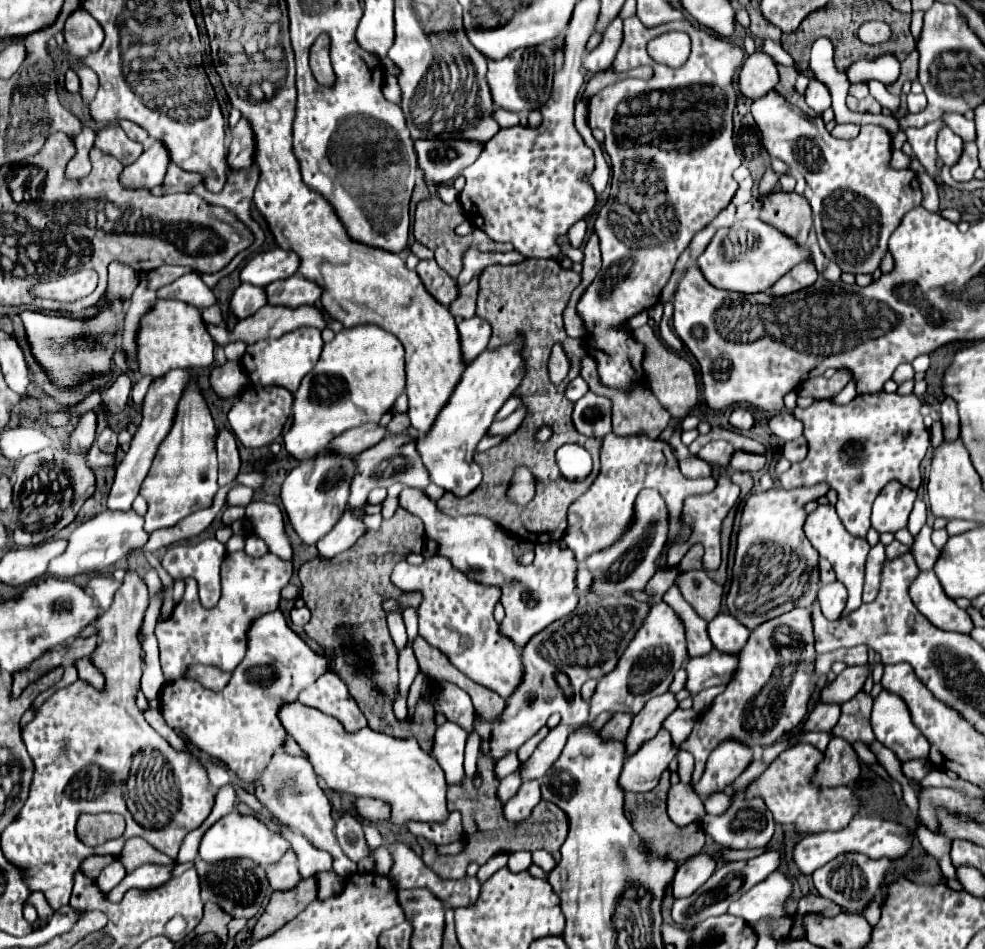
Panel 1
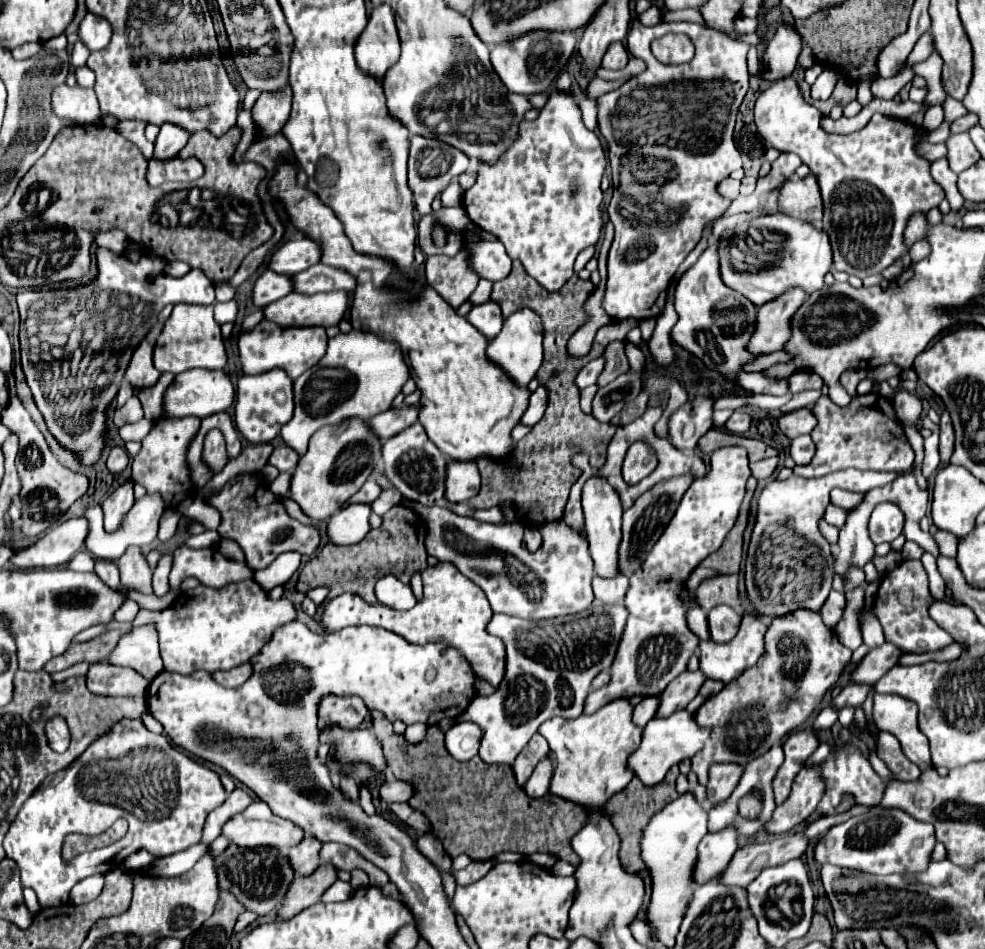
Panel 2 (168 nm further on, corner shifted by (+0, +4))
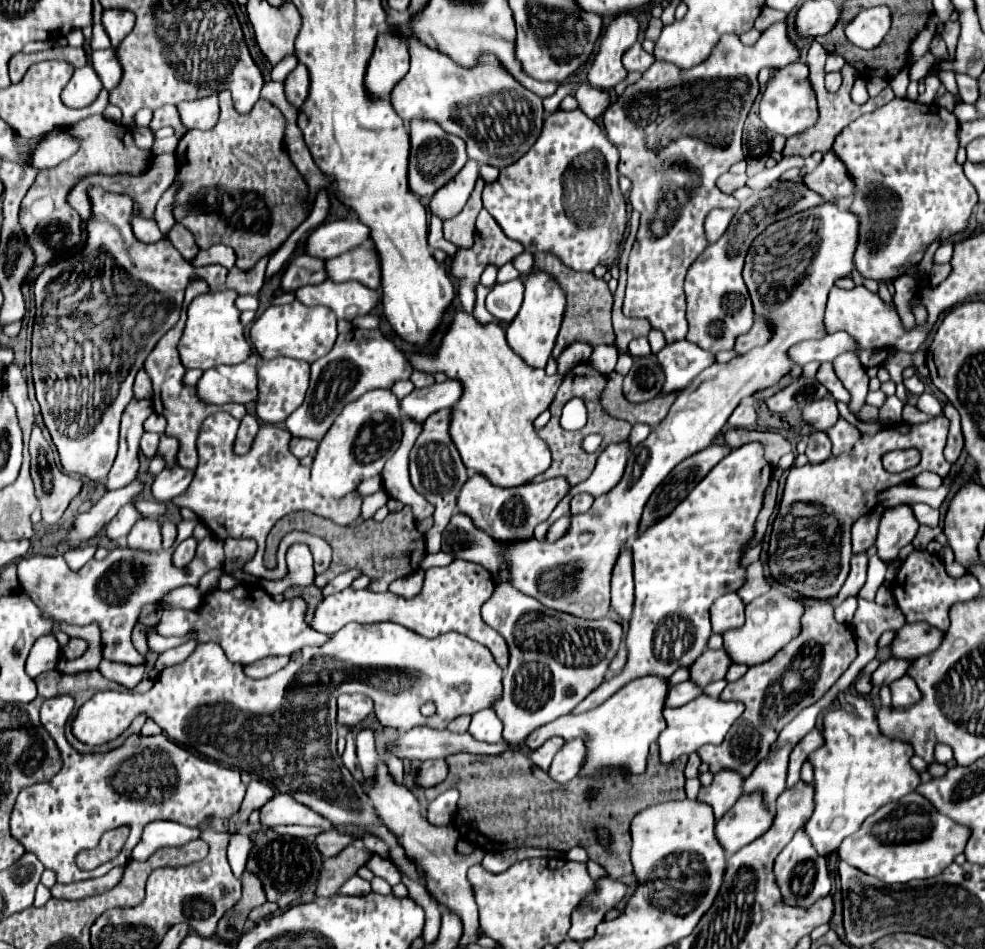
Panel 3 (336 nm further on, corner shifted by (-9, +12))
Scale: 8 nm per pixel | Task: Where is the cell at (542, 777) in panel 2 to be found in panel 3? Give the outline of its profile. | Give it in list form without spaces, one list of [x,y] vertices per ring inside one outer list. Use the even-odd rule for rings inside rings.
[[[571,739],[555,755],[547,773],[551,775],[551,779],[559,783],[567,783],[569,779],[579,775],[579,767],[583,765],[583,755],[585,755],[583,739]]]

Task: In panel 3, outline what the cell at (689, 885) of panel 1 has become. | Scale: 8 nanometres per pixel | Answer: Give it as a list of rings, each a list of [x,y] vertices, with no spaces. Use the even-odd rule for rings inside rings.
[[[761,791],[743,793],[737,803],[717,821],[715,833],[725,853],[733,855],[747,843],[759,839],[759,835],[771,827],[773,819],[775,815],[765,805]]]

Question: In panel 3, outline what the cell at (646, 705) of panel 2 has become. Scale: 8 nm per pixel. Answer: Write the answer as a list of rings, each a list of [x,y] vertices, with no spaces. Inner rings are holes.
[[[693,681],[673,685],[667,695],[667,707],[681,707],[681,705],[697,699],[701,693],[703,693],[703,689]]]

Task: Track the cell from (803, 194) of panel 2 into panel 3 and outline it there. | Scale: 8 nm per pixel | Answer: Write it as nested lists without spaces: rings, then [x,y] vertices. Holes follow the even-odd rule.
[[[833,151],[825,153],[821,165],[805,175],[805,185],[817,191],[823,201],[839,201],[853,193],[851,175],[847,175],[847,167]]]

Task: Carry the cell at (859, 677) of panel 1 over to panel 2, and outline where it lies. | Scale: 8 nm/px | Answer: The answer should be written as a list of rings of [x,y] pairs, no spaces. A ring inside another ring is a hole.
[[[884,643],[878,649],[870,649],[870,653],[852,669],[850,683],[874,685],[892,665],[896,665],[896,659],[900,653],[902,651],[892,643]]]

